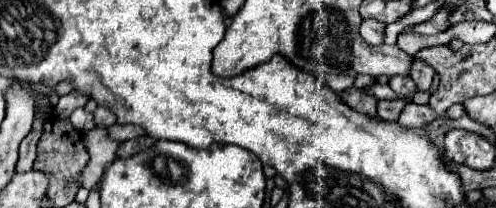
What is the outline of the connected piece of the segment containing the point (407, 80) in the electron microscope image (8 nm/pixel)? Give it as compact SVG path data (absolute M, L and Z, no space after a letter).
M405 75L391 77L389 87L395 91L397 99L401 99L401 101L409 101L409 97L411 97L411 95L417 91L417 87L415 87L413 79L411 79L411 77L405 77Z

